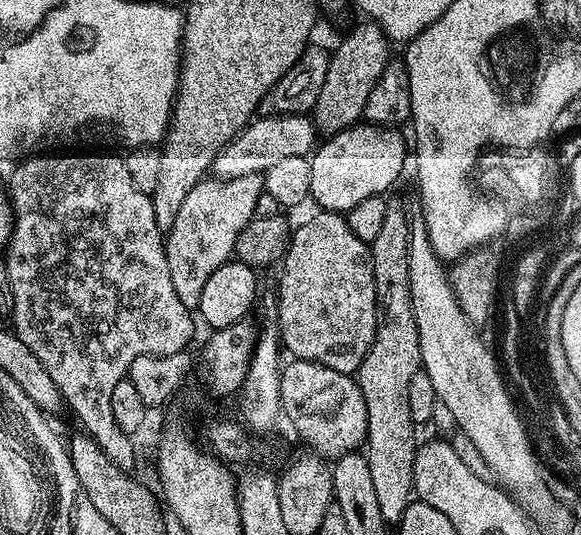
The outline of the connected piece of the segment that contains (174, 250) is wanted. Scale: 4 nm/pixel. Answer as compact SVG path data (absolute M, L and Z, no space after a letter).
M250 173L226 179L204 179L185 195L185 203L181 203L177 219L165 235L165 244L173 288L187 309L198 310L205 282L217 267L232 260L237 235L255 216L257 195L264 191L262 176Z

